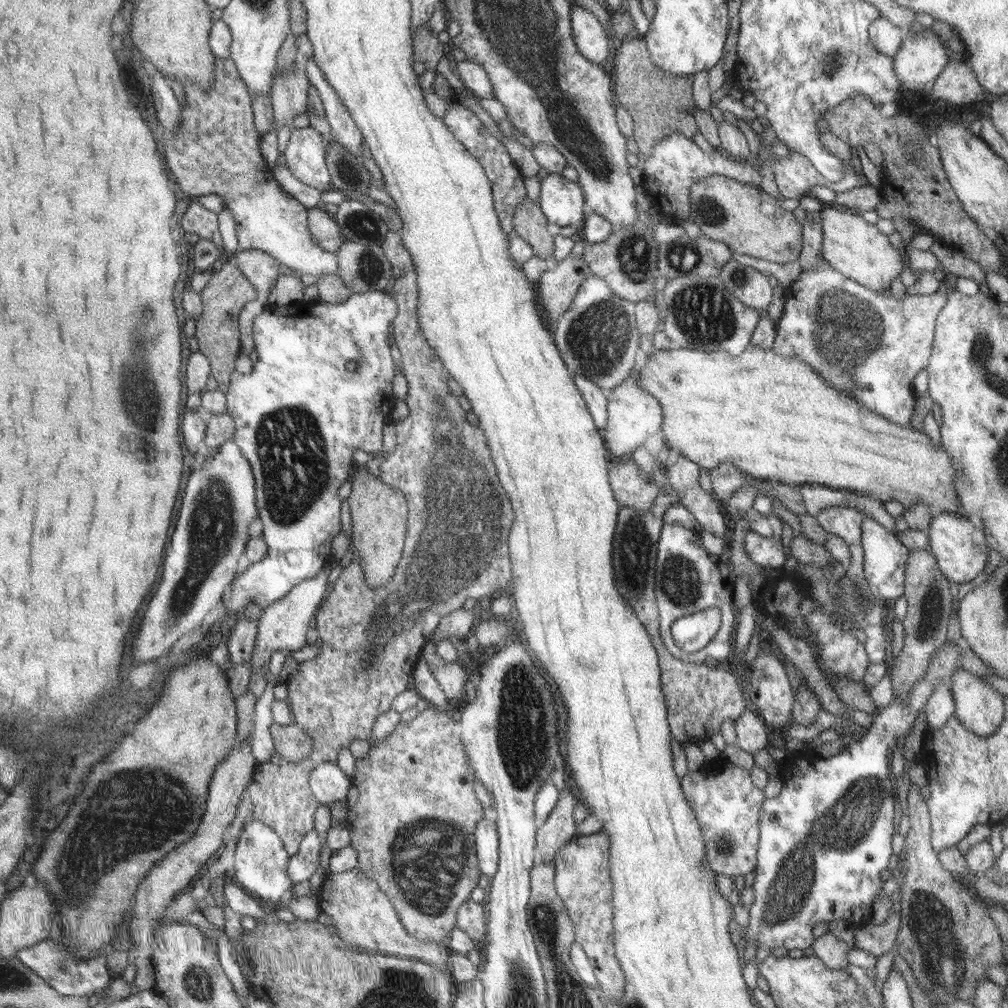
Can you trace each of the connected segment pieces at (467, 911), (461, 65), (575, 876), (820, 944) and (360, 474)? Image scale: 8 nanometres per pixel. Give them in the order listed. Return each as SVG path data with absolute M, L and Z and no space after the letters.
M468 900L459 908L458 928L472 938L474 944L481 948L487 936L488 913L485 904Z
M466 59L458 61L453 66L454 71L460 77L460 81L465 85L465 88L470 90L474 98L496 98L495 86L492 85L486 69Z
M608 833L575 835L553 860L555 864L555 889L568 908L568 917L576 925L576 943L582 947L592 964L602 993L620 1002L627 982L614 952L614 904L612 904L613 882L611 879Z
M827 933L816 940L814 947L812 947L812 954L822 960L827 968L844 971L850 966L848 964L848 955L854 949L856 949L855 943L848 946L846 942L838 940L831 933Z
M356 464L356 468L352 478L352 493L347 498L353 528L352 550L354 557L360 558L369 587L380 588L397 574L396 568L403 559L410 508L407 498L398 489L388 487L379 476L368 473L364 464Z

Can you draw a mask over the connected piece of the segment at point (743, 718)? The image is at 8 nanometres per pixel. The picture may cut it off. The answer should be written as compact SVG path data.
M747 710L735 720L737 744L742 750L755 753L770 744L768 735L770 728L757 711Z

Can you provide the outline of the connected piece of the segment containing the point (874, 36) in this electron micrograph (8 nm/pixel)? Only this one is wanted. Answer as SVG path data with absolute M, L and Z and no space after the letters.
M886 16L874 20L869 27L869 39L874 48L886 56L893 57L900 48L907 31L890 23Z

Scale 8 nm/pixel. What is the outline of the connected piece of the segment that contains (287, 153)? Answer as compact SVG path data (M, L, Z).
M305 122L294 126L282 158L292 174L308 186L318 190L330 189L330 170L326 170L324 154L327 146L322 134Z

